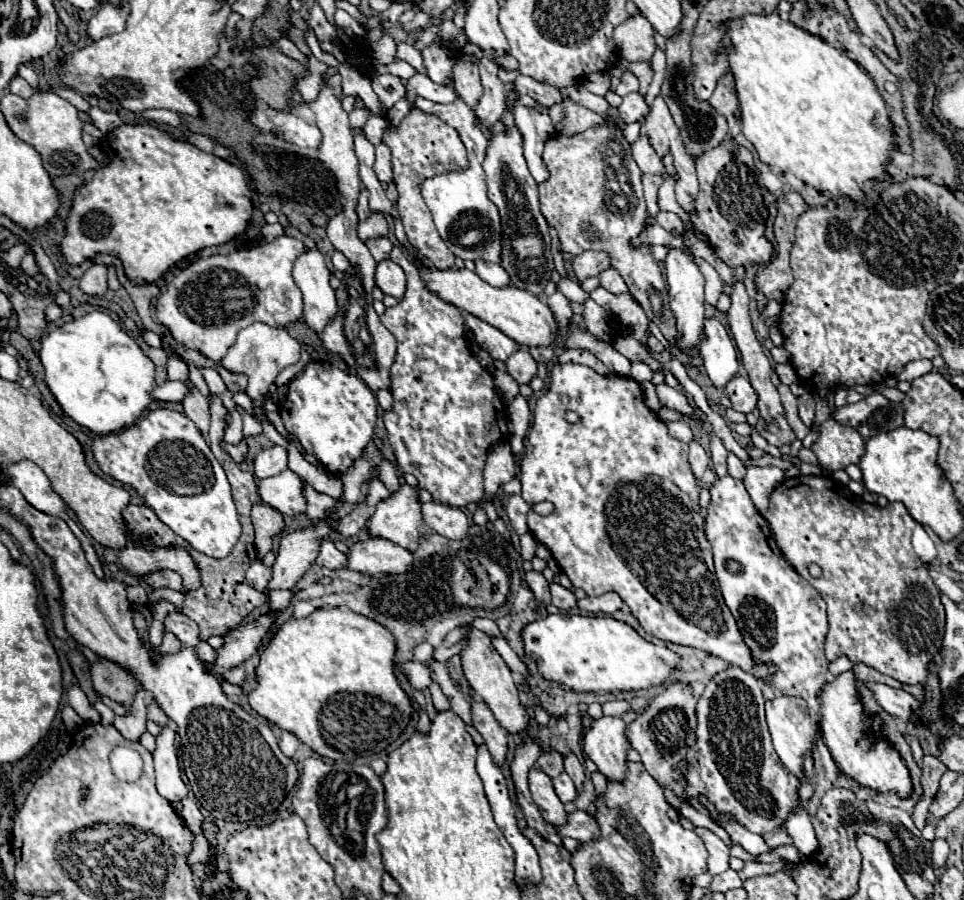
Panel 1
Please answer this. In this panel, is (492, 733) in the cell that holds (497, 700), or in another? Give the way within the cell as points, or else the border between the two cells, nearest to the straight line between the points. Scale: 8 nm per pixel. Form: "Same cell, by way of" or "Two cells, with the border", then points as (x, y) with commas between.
Two cells, with the border (475, 696), (478, 700), (486, 702), (490, 710), (492, 710), (494, 718), (507, 730), (507, 733)

